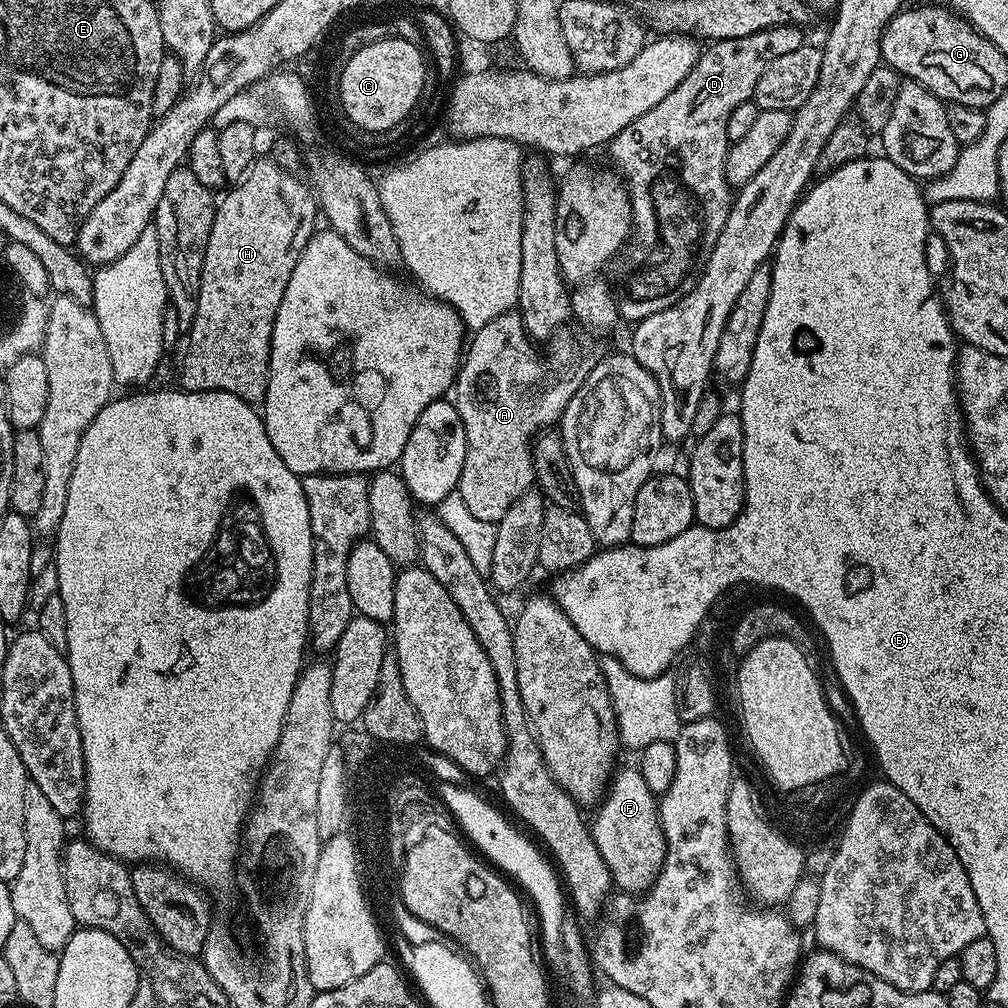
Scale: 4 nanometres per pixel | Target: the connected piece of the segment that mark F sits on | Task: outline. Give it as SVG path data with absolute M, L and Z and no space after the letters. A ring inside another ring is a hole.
M639 767L622 768L613 775L602 799L595 805L596 817L591 817L590 827L598 854L602 854L602 862L606 862L612 875L613 885L621 892L643 894L662 870L666 842L660 825L657 793L646 786Z

